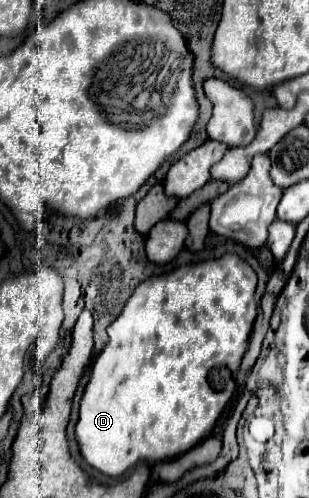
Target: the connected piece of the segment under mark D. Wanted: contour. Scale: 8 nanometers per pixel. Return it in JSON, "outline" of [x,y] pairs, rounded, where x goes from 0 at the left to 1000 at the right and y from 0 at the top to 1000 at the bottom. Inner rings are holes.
{"outline":[[[741,508],[722,512],[715,520],[683,520],[683,524],[650,524],[650,528],[625,528],[625,532],[592,532],[579,540],[566,540],[547,556],[515,552],[515,556],[489,556],[476,564],[463,564],[456,572],[443,572],[443,580],[430,584],[430,592],[417,596],[417,604],[405,608],[392,633],[346,657],[353,669],[353,689],[340,693],[340,701],[314,713],[301,737],[294,737],[294,761],[275,777],[269,801],[262,801],[262,825],[256,825],[256,845],[243,853],[243,882],[256,890],[256,906],[275,918],[275,926],[320,942],[340,954],[398,954],[417,938],[437,938],[450,926],[540,926],[540,922],[566,922],[592,910],[605,910],[612,902],[625,902],[638,890],[650,890],[696,857],[702,841],[715,837],[728,813],[741,809],[741,801],[761,789],[767,765],[767,741],[780,733],[780,721],[793,713],[799,701],[799,685],[819,661],[819,645],[832,633],[832,608],[819,600],[825,592],[825,576],[832,576],[832,552],[825,544],[767,512]]]}

